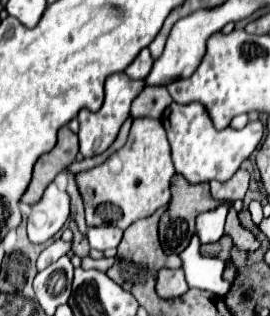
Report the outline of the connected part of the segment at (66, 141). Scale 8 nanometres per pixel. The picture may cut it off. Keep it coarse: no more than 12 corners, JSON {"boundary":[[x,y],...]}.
{"boundary":[[69,127],[57,145],[41,155],[21,201],[41,199],[57,173],[75,161],[79,139]]}

